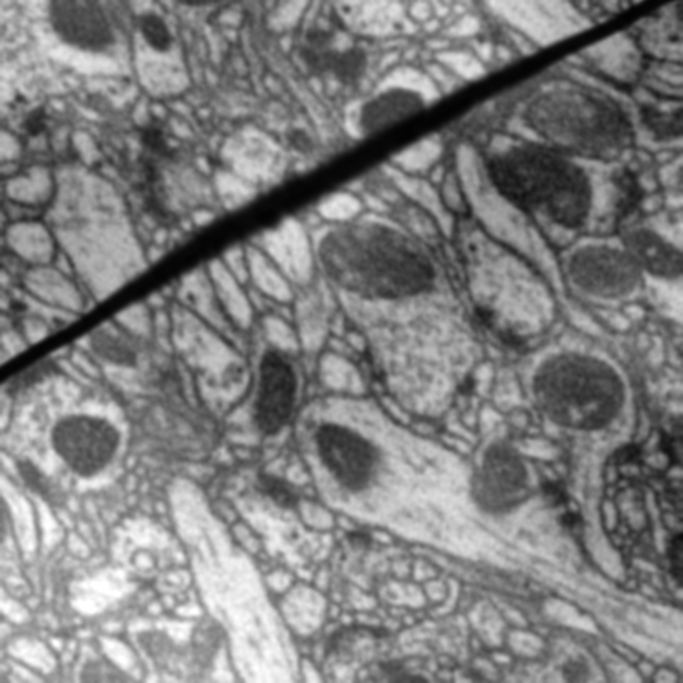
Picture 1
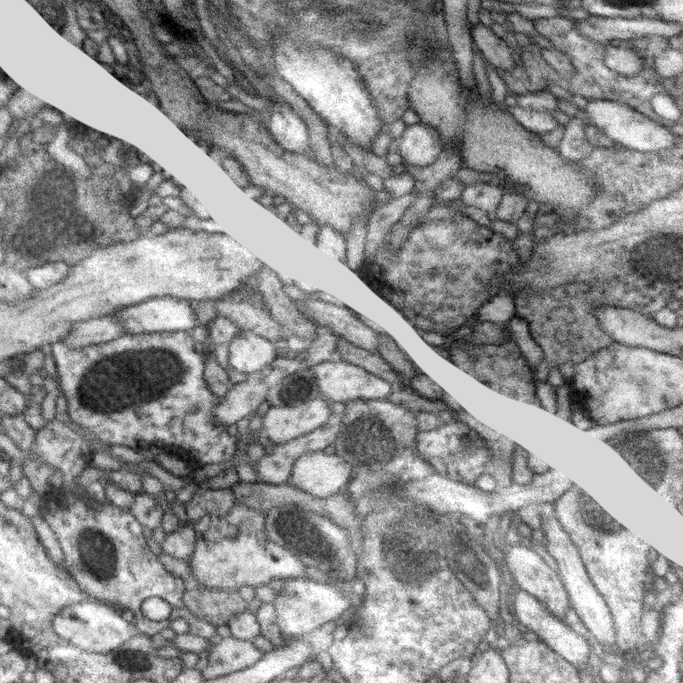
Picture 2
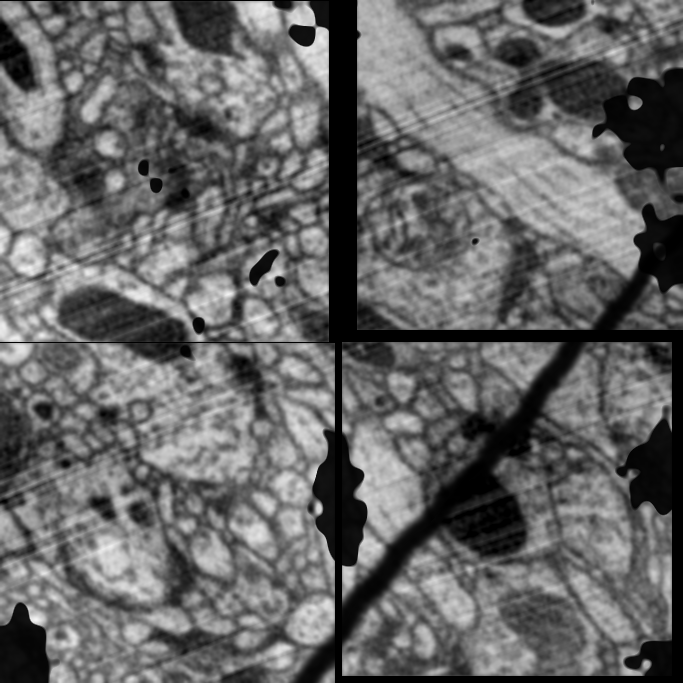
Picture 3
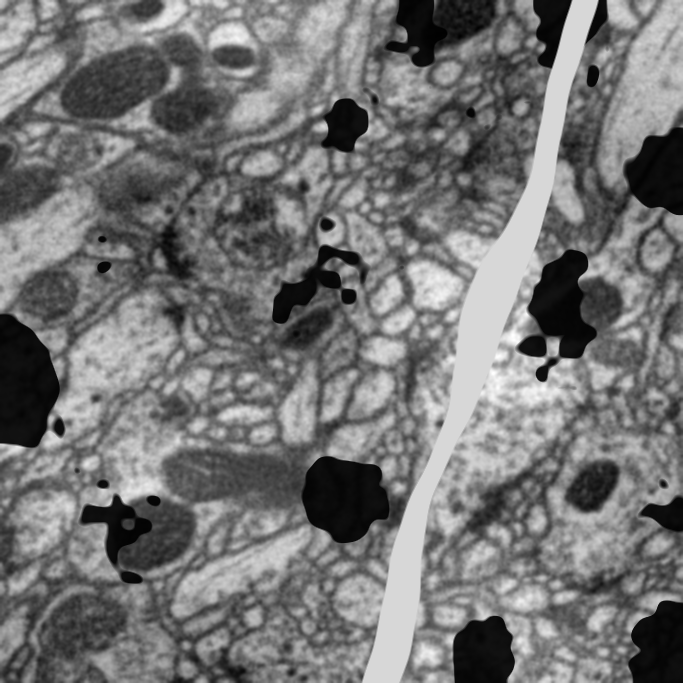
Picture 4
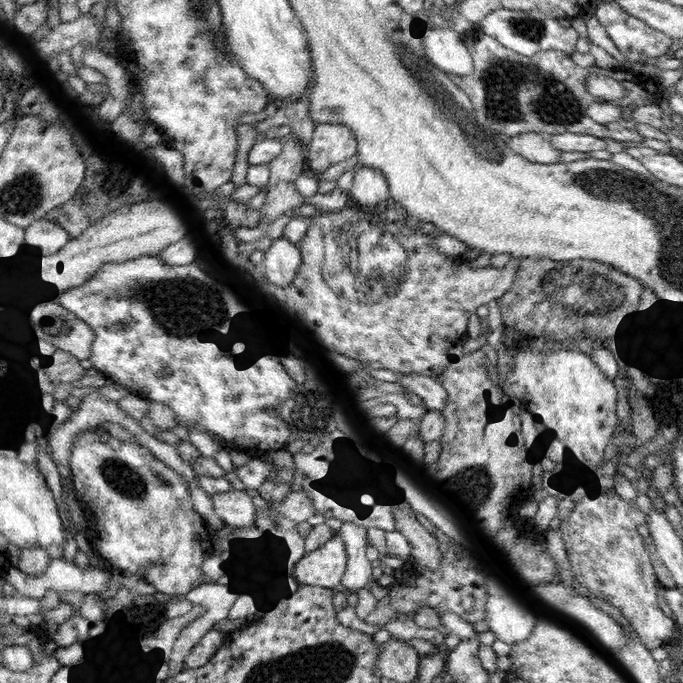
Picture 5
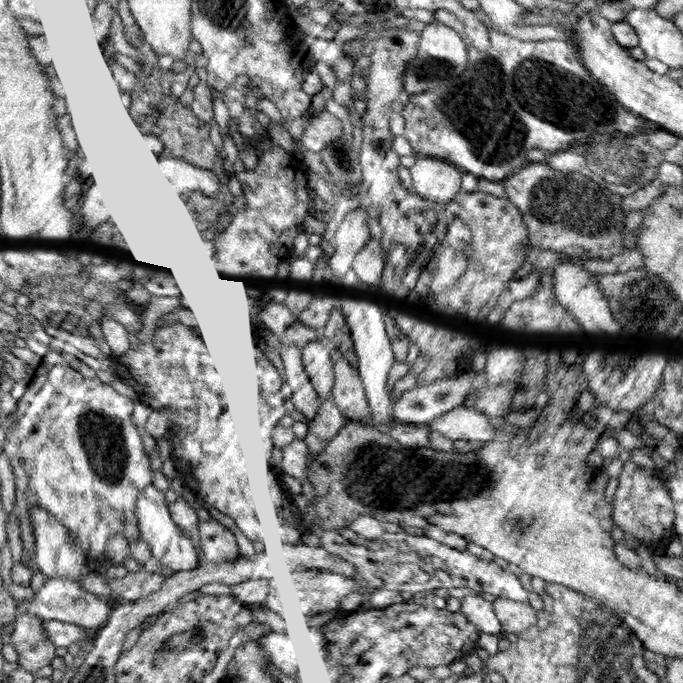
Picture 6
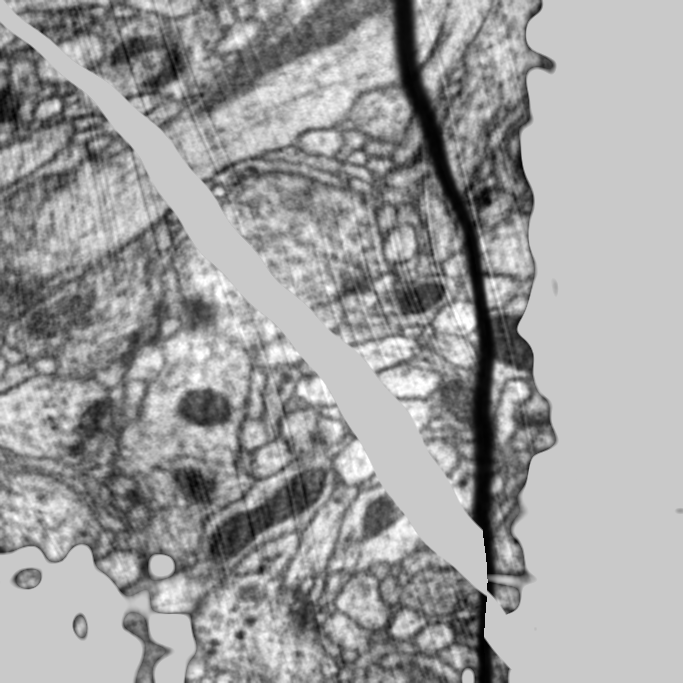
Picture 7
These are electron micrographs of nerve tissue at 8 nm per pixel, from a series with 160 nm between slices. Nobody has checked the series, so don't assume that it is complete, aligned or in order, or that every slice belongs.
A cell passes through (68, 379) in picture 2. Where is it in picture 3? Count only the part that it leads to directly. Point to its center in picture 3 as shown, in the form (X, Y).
(151, 348)

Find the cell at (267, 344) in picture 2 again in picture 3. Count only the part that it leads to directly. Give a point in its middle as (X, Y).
(255, 317)

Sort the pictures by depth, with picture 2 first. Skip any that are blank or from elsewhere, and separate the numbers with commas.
2, 7, 5, 3, 4, 6, 1

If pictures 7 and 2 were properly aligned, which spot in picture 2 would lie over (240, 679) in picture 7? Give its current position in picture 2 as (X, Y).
(433, 675)

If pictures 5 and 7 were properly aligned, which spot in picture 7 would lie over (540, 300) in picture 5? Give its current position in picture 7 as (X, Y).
(104, 308)

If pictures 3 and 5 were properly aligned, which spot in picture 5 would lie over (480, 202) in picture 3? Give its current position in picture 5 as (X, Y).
(427, 234)

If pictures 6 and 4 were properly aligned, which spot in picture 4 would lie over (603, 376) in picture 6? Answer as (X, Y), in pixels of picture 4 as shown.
(96, 412)

